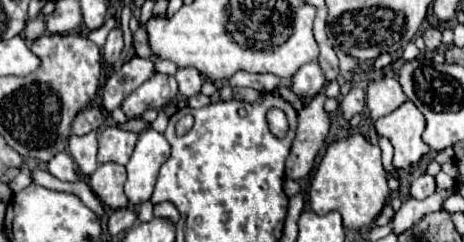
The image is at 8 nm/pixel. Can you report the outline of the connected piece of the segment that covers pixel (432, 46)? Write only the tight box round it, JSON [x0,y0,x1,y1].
[423,28,441,50]

